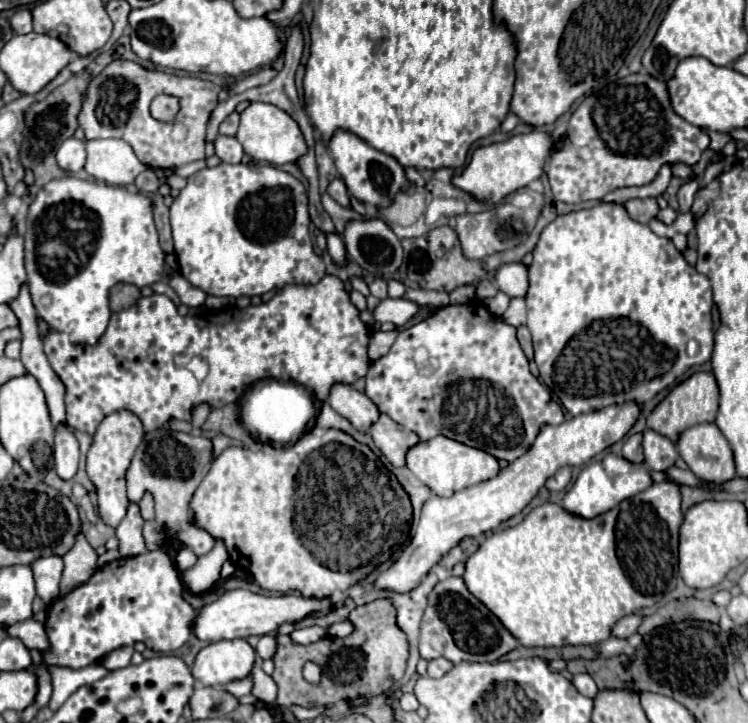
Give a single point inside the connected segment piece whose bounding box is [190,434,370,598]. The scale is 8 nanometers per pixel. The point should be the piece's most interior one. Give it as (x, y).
(246, 498)

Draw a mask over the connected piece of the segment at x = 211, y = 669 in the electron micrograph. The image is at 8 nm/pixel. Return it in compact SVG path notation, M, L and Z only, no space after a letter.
M244 638L218 640L198 652L192 664L192 676L204 686L228 684L250 674L254 656L254 648Z

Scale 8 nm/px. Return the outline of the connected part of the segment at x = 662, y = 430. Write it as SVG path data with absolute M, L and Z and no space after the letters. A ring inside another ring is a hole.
M694 372L688 380L680 382L646 418L648 428L652 428L654 432L668 436L670 440L676 440L678 434L684 428L690 428L694 424L700 422L714 422L716 418L716 410L718 410L718 386L716 386L716 378L710 372Z

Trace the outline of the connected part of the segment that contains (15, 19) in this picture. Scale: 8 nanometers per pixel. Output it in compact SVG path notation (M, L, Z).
M22 8L18 10L12 18L10 18L10 24L14 28L16 34L28 34L32 32L32 14L28 8Z

